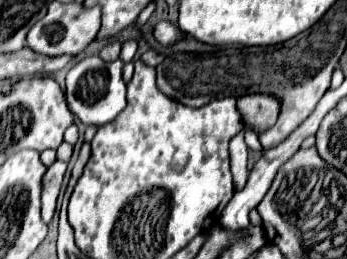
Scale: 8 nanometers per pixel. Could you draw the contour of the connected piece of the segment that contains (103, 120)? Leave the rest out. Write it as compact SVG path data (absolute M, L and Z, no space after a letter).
M87 56L81 62L77 62L65 78L65 100L69 110L85 124L103 126L119 116L119 112L125 108L125 82L121 78L123 60L105 62L99 56Z

